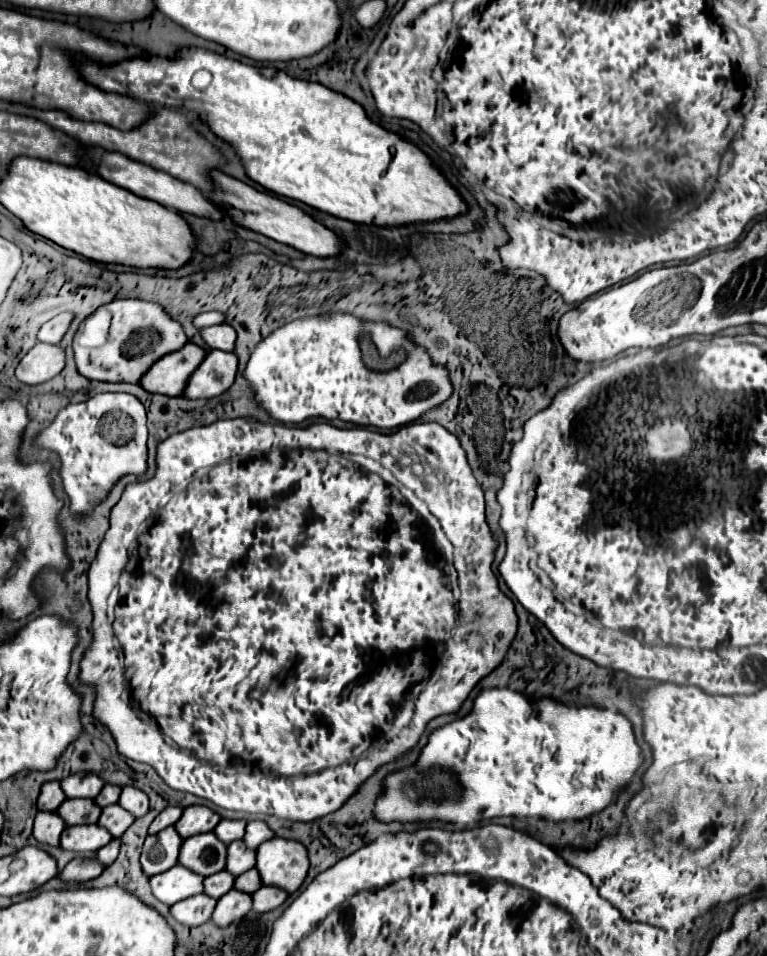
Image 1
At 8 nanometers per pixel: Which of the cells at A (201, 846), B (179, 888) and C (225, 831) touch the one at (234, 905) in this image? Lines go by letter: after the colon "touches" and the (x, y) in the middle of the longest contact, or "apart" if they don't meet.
A: apart
B: apart
C: apart

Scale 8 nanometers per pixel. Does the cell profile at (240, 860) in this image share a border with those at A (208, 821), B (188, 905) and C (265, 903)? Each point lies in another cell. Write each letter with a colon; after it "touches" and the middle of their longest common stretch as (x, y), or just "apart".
A: apart
B: apart
C: apart

